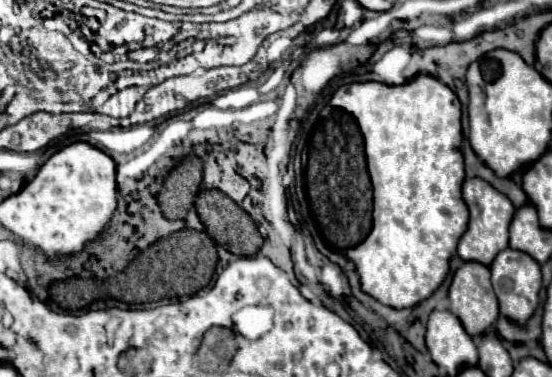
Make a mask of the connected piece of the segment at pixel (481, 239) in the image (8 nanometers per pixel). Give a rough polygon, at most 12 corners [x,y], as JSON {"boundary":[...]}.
{"boundary":[[466,178],[464,262],[490,266],[508,246],[516,208],[482,178]]}

